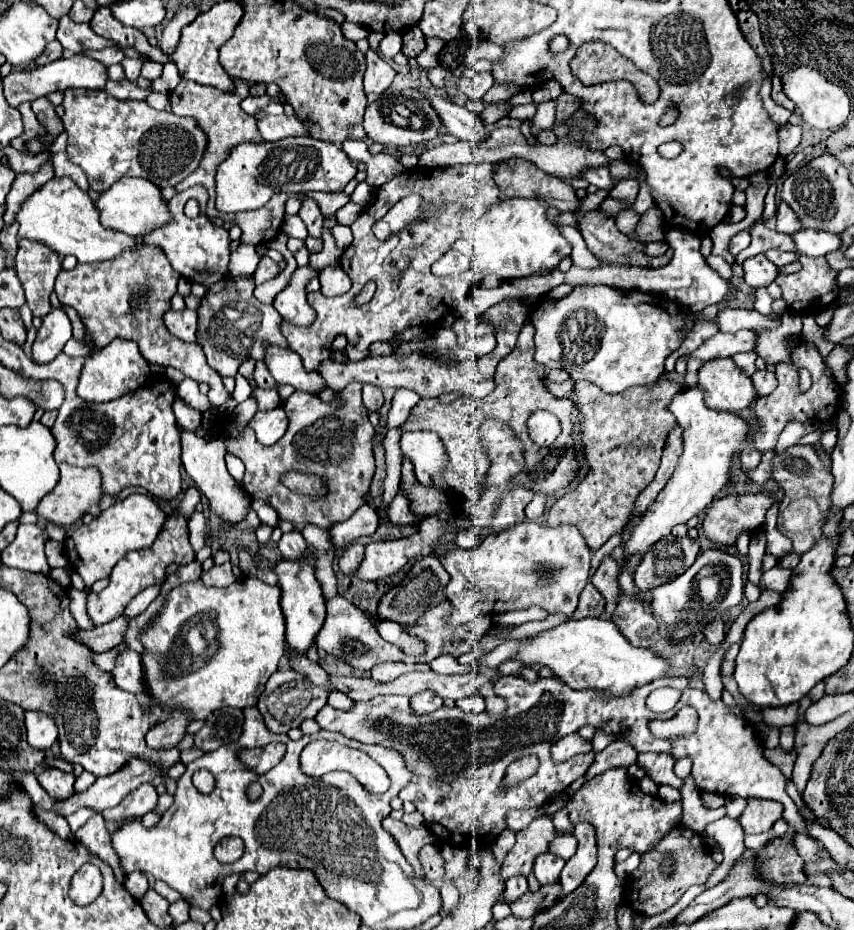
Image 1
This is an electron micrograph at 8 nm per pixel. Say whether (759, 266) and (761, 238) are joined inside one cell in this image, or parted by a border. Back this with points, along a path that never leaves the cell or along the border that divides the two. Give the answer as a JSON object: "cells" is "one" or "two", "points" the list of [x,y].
{"cells":"two","points":[[742,266],[744,264],[744,261],[747,261],[749,258],[755,257],[756,255],[765,254]]}

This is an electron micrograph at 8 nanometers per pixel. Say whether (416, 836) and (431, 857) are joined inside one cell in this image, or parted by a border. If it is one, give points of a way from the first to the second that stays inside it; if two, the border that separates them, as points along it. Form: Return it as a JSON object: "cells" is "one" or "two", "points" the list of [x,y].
{"cells":"two","points":[[426,879],[422,867],[422,862],[420,859],[420,851],[422,850],[422,847],[424,847],[424,845],[436,843]]}

